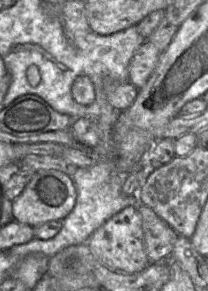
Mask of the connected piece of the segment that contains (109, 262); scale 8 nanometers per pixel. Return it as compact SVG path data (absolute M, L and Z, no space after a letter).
M130 205L106 220L89 237L86 244L92 255L108 269L134 274L145 269L150 263L146 255L138 205Z

